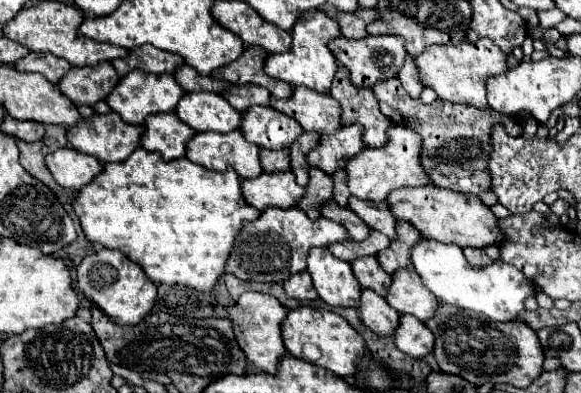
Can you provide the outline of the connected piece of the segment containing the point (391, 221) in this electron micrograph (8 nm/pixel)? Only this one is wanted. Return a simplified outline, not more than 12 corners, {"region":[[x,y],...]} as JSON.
{"region":[[349,197],[353,209],[371,229],[397,237],[387,201]]}

